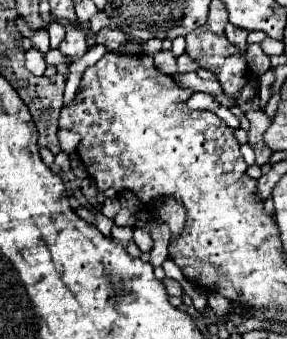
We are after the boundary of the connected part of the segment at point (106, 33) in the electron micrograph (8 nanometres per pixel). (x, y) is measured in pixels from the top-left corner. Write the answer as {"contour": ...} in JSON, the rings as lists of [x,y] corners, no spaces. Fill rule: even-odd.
{"contour":[[[103,27],[101,31],[97,31],[97,33],[93,35],[93,39],[95,39],[95,43],[103,43],[103,45],[107,45],[107,47],[113,49],[113,51],[115,51],[123,41],[127,41],[125,33],[117,31],[117,29],[111,29],[111,27]]]}

